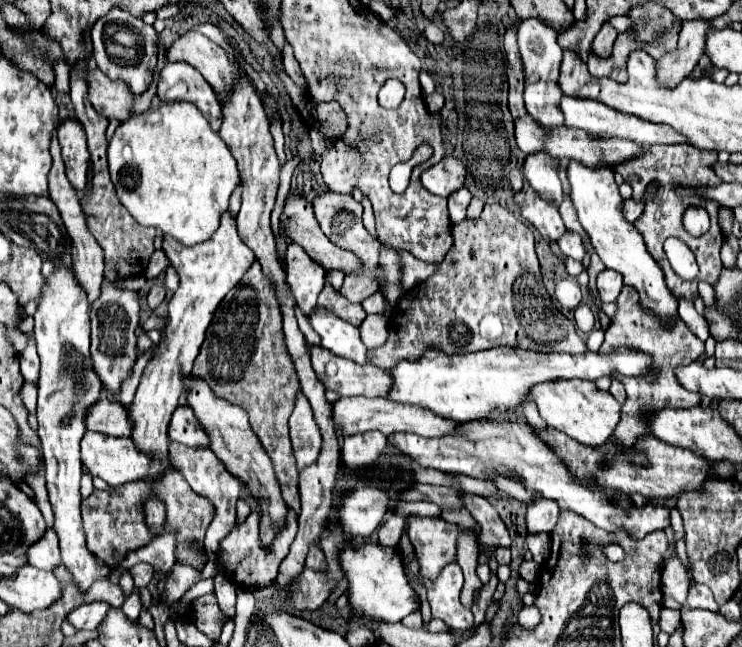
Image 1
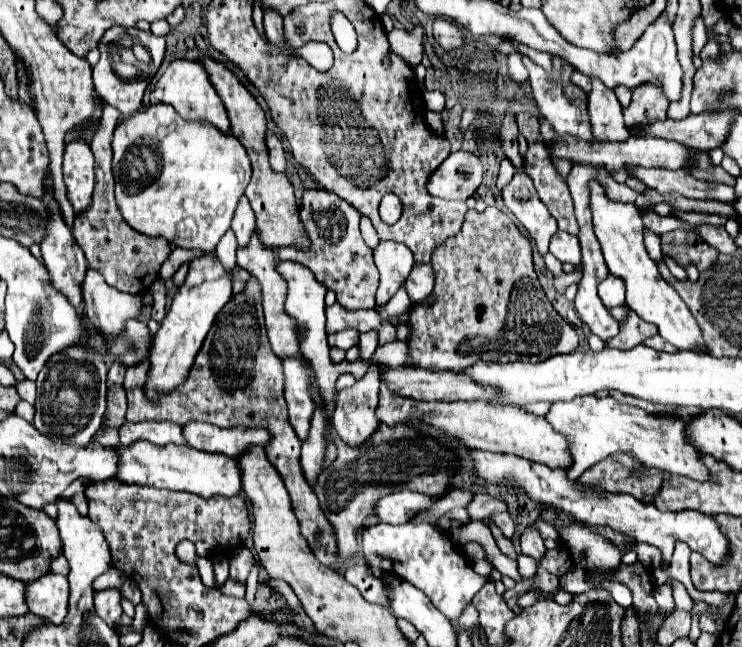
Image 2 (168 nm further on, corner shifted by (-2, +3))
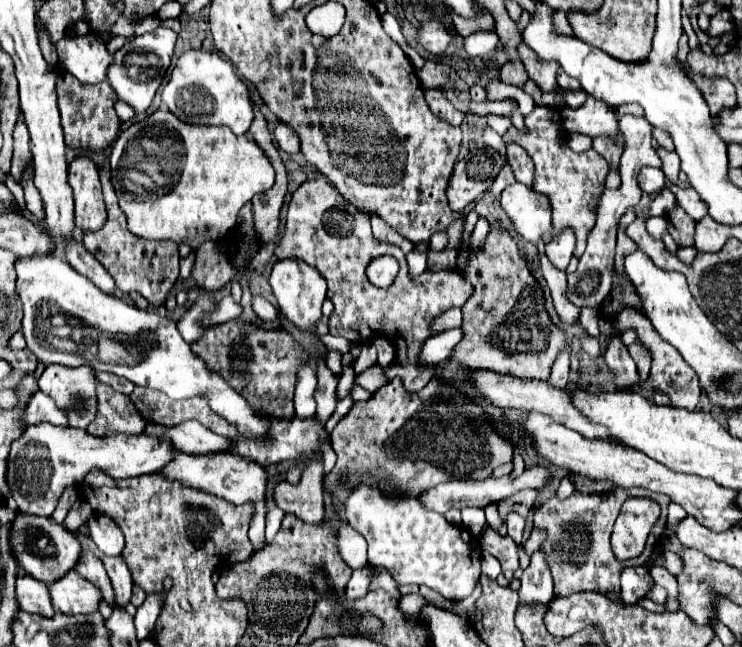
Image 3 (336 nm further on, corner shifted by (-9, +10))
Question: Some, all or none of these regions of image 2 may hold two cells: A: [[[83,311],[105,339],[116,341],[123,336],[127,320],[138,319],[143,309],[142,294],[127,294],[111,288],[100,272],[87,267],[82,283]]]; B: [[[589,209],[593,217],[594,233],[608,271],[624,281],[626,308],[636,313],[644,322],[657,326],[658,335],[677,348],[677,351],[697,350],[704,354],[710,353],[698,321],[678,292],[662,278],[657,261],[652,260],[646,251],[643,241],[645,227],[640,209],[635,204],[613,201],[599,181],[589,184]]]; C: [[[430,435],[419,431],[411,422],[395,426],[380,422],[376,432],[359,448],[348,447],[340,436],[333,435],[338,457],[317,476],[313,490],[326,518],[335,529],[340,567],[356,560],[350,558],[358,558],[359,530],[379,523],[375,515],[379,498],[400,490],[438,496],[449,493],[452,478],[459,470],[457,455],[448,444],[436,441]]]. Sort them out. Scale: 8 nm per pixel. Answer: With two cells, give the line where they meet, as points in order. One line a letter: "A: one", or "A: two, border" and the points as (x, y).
A: one
B: one
C: one

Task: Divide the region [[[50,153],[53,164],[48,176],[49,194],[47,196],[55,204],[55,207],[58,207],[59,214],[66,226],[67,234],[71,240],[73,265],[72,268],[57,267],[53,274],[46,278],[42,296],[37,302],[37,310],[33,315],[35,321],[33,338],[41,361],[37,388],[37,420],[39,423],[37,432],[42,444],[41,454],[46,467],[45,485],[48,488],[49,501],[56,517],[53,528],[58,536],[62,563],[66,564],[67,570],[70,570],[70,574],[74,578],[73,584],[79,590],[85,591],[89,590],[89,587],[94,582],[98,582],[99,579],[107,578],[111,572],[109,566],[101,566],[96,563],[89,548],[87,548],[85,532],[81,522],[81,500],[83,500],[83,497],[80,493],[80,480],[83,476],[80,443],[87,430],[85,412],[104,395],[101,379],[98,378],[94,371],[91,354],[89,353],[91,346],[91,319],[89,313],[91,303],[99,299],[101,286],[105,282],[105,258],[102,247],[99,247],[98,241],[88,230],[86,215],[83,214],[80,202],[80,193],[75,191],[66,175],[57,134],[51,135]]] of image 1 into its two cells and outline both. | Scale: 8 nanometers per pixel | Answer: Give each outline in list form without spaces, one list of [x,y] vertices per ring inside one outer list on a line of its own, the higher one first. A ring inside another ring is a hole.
[[[57,134],[51,135],[50,145],[51,159],[53,160],[52,168],[48,176],[49,194],[48,198],[58,207],[60,216],[62,216],[67,234],[71,240],[71,255],[73,265],[71,271],[74,278],[78,280],[82,290],[84,290],[89,304],[94,303],[101,295],[101,286],[105,282],[105,258],[102,247],[99,247],[98,241],[90,234],[87,227],[86,215],[83,214],[80,202],[79,192],[75,191],[73,185],[70,184],[66,175],[65,164],[61,154],[61,147],[57,138]]]
[[[57,267],[53,274],[46,278],[42,296],[37,302],[37,310],[33,319],[35,329],[33,338],[37,346],[37,353],[41,361],[38,388],[37,388],[37,420],[38,436],[42,444],[41,454],[45,462],[46,481],[49,501],[54,511],[54,532],[58,536],[62,563],[66,564],[74,578],[73,584],[79,590],[89,590],[89,587],[99,579],[107,578],[111,569],[109,566],[101,566],[96,563],[89,548],[86,545],[84,528],[81,522],[81,500],[80,480],[83,476],[83,465],[81,462],[80,443],[86,434],[85,412],[93,403],[104,395],[101,379],[95,373],[89,348],[91,346],[91,319],[89,313],[91,304],[88,303],[84,290],[74,278],[71,268]]]

